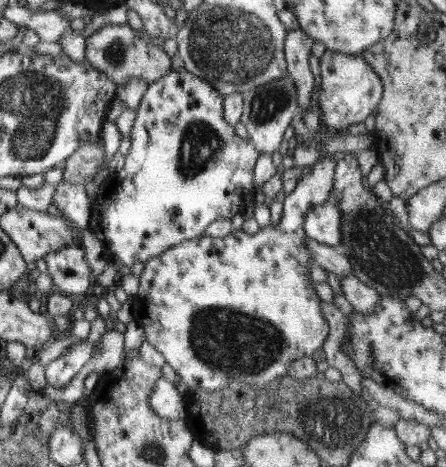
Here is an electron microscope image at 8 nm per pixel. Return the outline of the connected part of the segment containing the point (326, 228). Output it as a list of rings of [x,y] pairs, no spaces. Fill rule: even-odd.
[[[328,200],[326,203],[313,206],[306,215],[304,230],[309,238],[319,243],[340,248],[341,244],[341,210]]]

